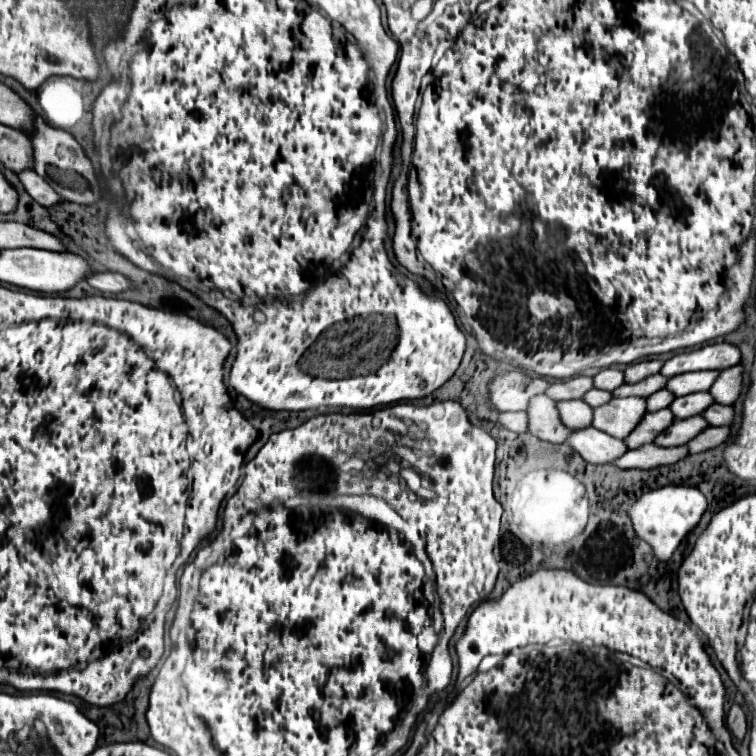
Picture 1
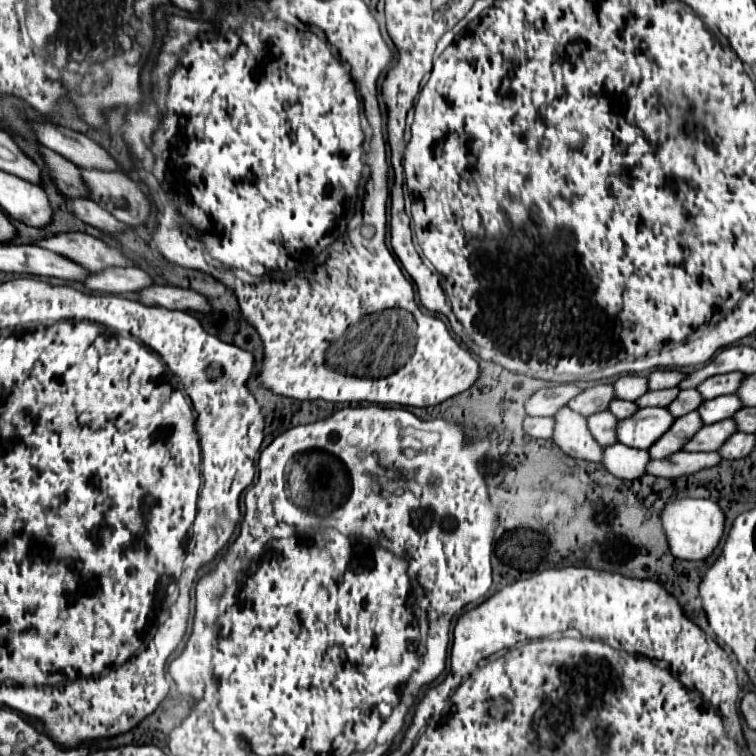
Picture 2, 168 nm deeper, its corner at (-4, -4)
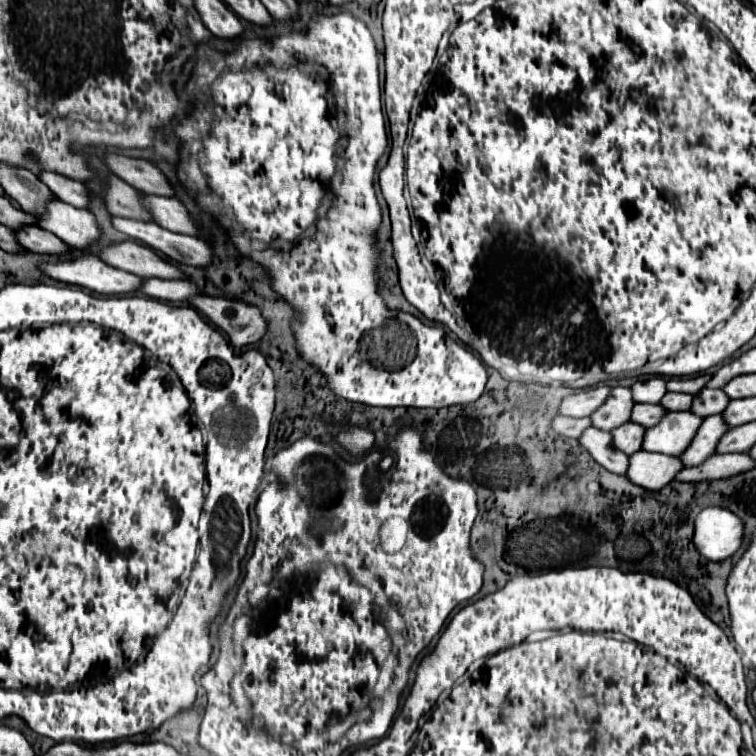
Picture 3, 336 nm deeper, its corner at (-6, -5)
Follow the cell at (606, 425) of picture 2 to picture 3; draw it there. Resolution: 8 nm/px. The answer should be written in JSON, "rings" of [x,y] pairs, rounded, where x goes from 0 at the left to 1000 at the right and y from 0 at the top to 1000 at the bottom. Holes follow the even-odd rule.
{"rings":[[[823,560],[817,567],[810,567],[807,575],[810,575],[810,589],[815,594],[820,594],[823,599],[841,599],[847,597],[847,586],[849,586],[849,573],[852,573],[852,565],[844,562],[844,560]]]}

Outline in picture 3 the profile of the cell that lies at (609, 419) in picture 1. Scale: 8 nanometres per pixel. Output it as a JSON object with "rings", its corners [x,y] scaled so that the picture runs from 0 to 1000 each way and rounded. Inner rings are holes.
{"rings":[[[884,544],[865,565],[857,565],[849,581],[852,597],[897,602],[907,589],[913,589],[913,578],[918,578],[918,567],[929,560],[926,552],[918,552],[913,544]]]}

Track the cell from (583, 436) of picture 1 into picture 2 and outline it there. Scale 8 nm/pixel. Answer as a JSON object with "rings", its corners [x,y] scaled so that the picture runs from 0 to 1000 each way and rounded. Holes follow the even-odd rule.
{"rings":[[[812,587],[799,593],[799,616],[804,624],[823,635],[844,635],[854,627],[854,614],[860,603],[857,595],[831,593],[825,587]]]}

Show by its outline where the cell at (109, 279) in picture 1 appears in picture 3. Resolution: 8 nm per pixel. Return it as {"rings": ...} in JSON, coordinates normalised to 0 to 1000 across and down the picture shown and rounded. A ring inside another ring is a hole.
{"rings":[[[262,390],[251,393],[249,401],[265,414],[270,414],[286,433],[291,433],[304,446],[310,459],[339,454],[352,440],[347,414],[341,414],[341,409],[320,398]]]}

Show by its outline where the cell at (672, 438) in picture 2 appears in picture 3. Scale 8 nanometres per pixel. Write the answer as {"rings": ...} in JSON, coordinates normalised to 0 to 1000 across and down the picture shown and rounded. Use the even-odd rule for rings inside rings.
{"rings":[[[939,549],[929,557],[929,562],[923,565],[915,586],[905,594],[905,599],[897,602],[897,607],[907,615],[926,615],[934,604],[939,604],[944,599],[944,589],[950,586],[950,578],[955,578],[955,573],[960,573],[960,562],[955,557],[952,549]]]}

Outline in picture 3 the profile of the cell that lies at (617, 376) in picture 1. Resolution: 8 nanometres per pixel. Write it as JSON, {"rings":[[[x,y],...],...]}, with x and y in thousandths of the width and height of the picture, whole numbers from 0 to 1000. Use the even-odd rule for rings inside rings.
{"rings":[[[860,499],[852,504],[841,504],[833,515],[836,515],[836,528],[841,533],[870,533],[881,520],[881,501]]]}

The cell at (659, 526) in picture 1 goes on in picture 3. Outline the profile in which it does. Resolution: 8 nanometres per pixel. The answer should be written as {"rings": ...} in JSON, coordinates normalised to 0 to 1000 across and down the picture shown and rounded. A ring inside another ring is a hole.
{"rings":[[[934,671],[921,681],[915,718],[937,742],[955,742],[974,731],[981,718],[984,694],[963,673]]]}

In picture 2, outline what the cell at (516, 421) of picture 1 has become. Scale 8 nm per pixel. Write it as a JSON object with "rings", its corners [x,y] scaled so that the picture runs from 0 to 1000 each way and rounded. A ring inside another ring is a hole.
{"rings":[[[698,550],[693,556],[693,569],[696,574],[706,577],[706,579],[730,579],[730,571],[733,571],[733,553],[706,553],[706,550]]]}

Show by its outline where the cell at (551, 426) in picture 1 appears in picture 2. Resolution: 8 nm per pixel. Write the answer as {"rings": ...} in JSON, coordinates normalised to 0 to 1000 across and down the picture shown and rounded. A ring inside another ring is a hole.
{"rings":[[[743,540],[735,550],[735,571],[730,582],[757,606],[796,611],[796,590],[788,587],[786,577],[778,571],[778,558],[772,550]]]}

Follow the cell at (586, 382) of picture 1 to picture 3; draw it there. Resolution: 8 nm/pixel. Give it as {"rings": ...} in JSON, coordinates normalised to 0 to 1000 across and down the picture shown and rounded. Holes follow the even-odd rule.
{"rings":[[[812,512],[804,522],[804,528],[780,549],[783,562],[799,570],[807,570],[817,562],[823,562],[823,557],[833,557],[833,541],[836,541],[839,530],[833,525],[833,515],[831,512]]]}

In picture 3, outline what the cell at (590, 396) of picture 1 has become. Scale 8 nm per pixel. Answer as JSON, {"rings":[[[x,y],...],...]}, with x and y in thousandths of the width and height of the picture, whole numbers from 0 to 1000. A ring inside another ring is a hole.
{"rings":[[[841,533],[836,538],[833,557],[841,557],[849,565],[860,565],[860,562],[870,560],[876,546],[881,546],[881,541],[876,541],[873,536],[849,536],[849,533]]]}

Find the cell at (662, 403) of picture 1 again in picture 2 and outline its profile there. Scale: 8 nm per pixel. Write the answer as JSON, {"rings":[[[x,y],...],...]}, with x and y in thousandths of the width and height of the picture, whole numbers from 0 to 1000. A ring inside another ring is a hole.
{"rings":[[[902,516],[902,519],[897,521],[897,526],[884,537],[884,542],[889,545],[889,550],[899,553],[899,550],[921,542],[929,532],[931,532],[931,526],[926,524],[923,516]]]}

